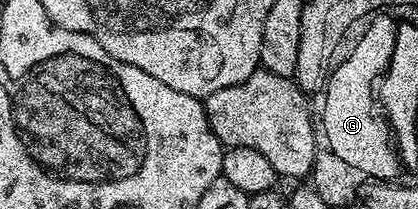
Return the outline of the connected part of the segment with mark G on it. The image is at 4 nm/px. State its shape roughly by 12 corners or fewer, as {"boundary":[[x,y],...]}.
{"boundary":[[378,17],[322,94],[327,148],[364,178],[401,170],[377,86],[395,27]]}

